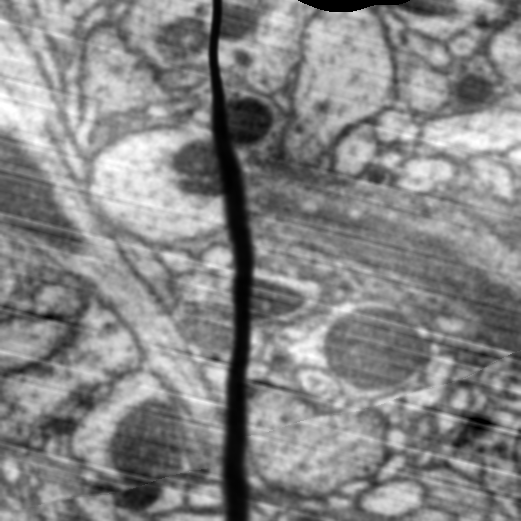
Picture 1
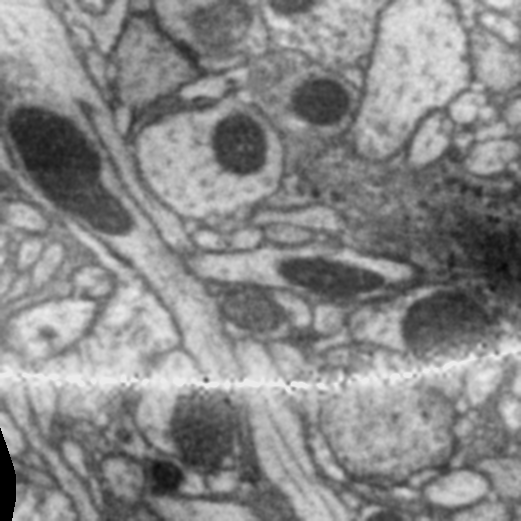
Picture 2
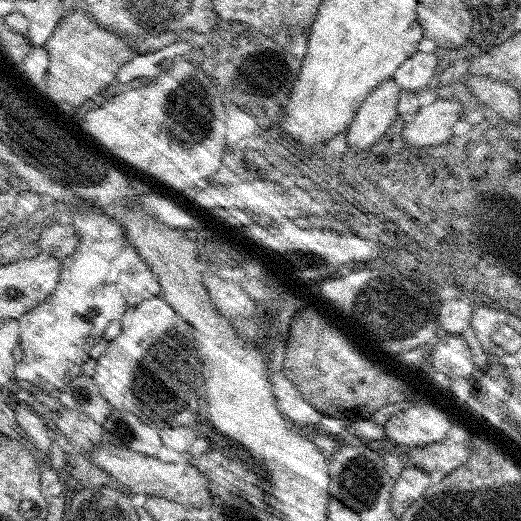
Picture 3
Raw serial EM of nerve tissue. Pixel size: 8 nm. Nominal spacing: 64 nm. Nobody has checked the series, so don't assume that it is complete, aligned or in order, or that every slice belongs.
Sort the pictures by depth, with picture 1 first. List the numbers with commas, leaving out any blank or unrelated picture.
1, 2, 3

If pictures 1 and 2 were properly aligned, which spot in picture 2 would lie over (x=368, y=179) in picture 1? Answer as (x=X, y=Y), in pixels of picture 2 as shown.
(x=445, y=160)

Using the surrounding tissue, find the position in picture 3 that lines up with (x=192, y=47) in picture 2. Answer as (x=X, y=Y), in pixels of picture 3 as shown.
(x=137, y=24)

